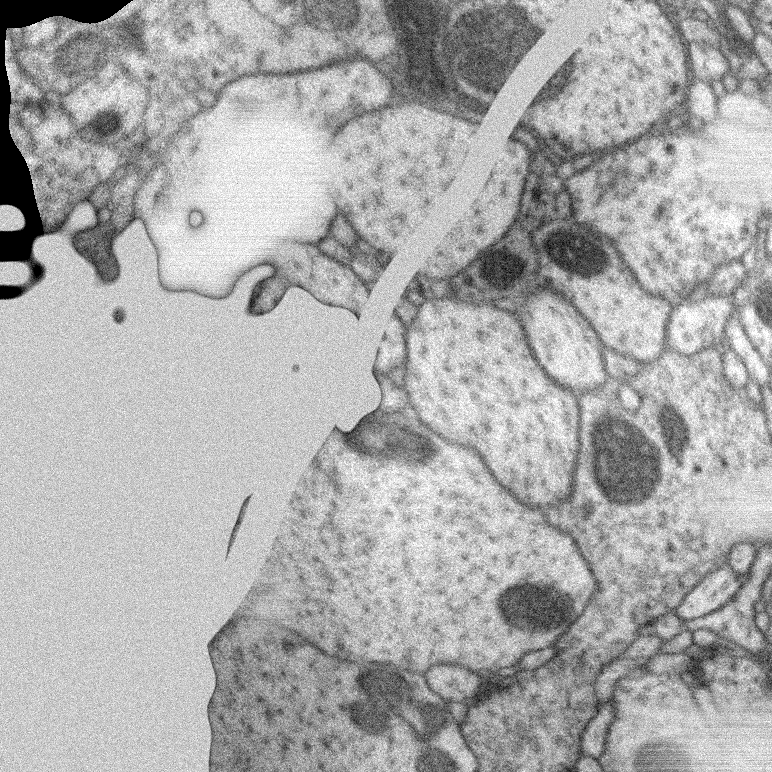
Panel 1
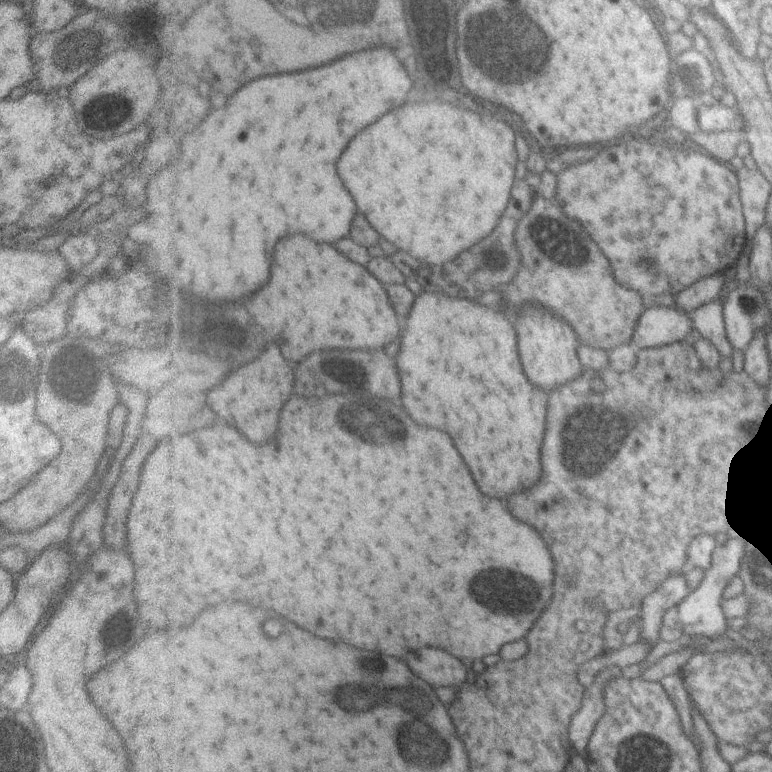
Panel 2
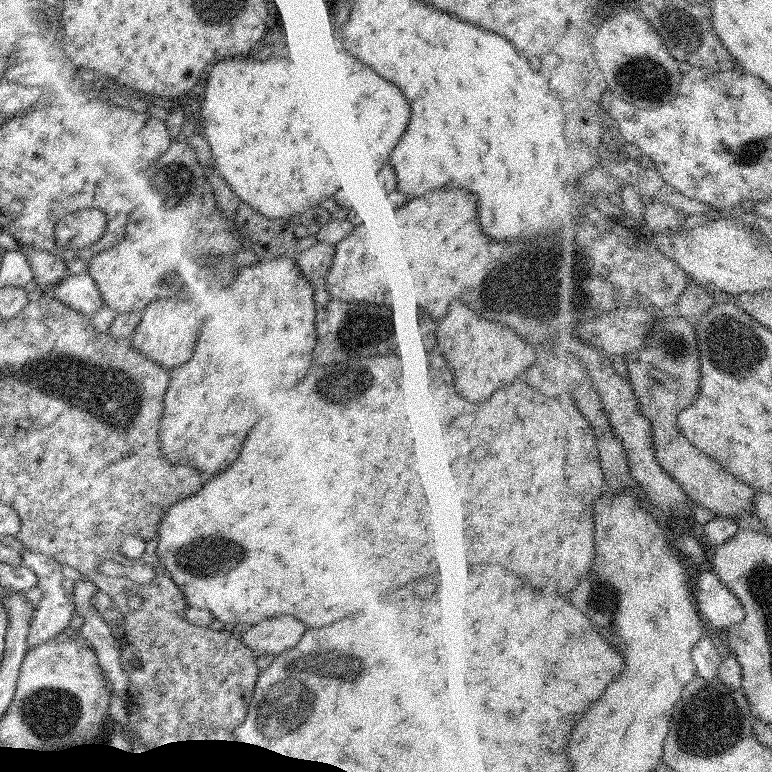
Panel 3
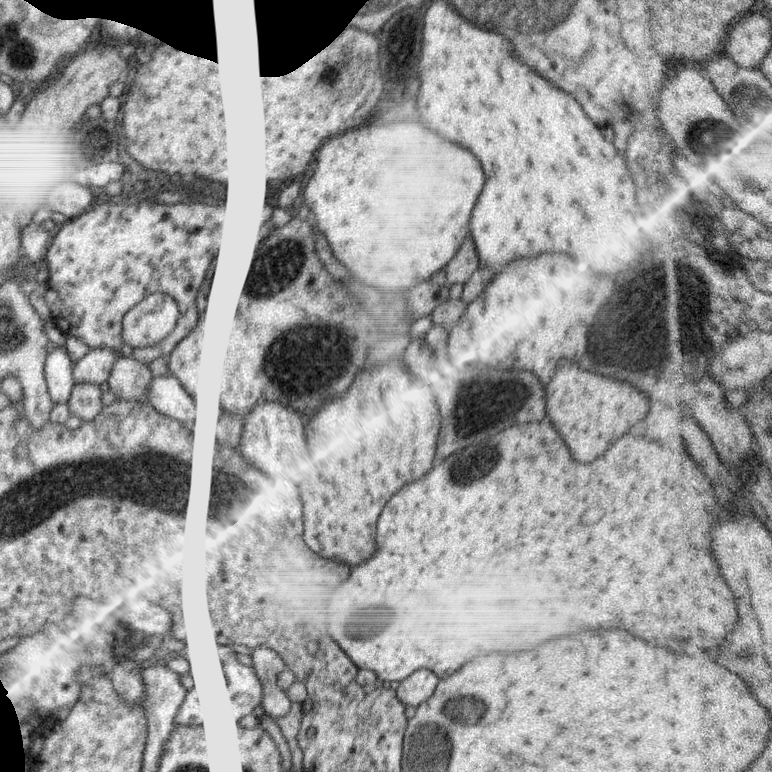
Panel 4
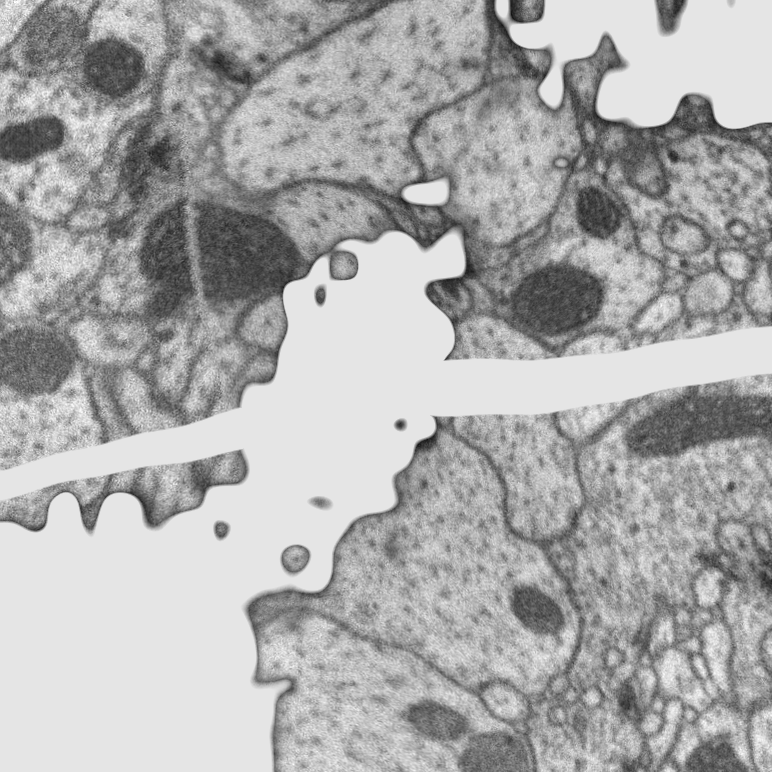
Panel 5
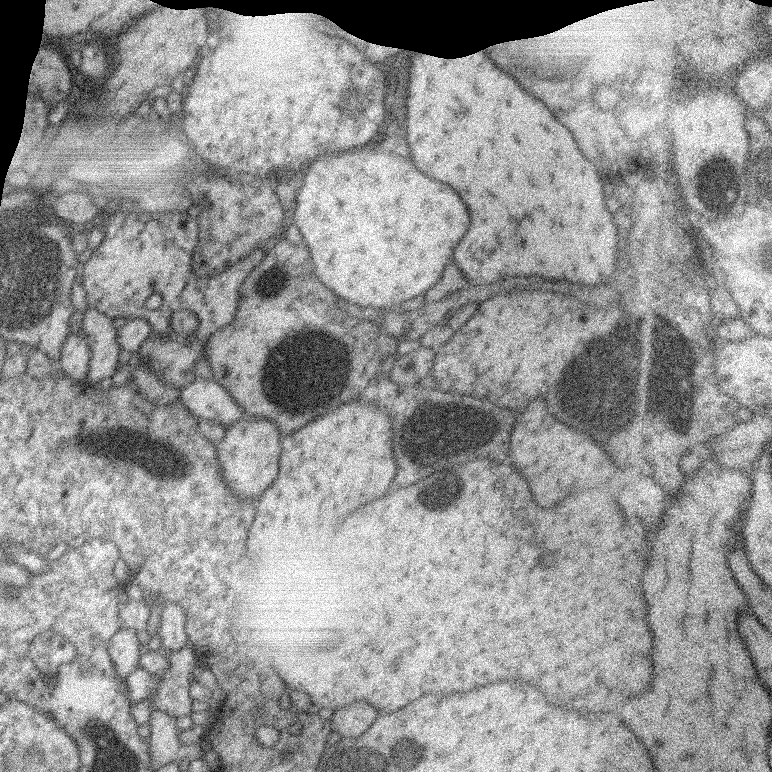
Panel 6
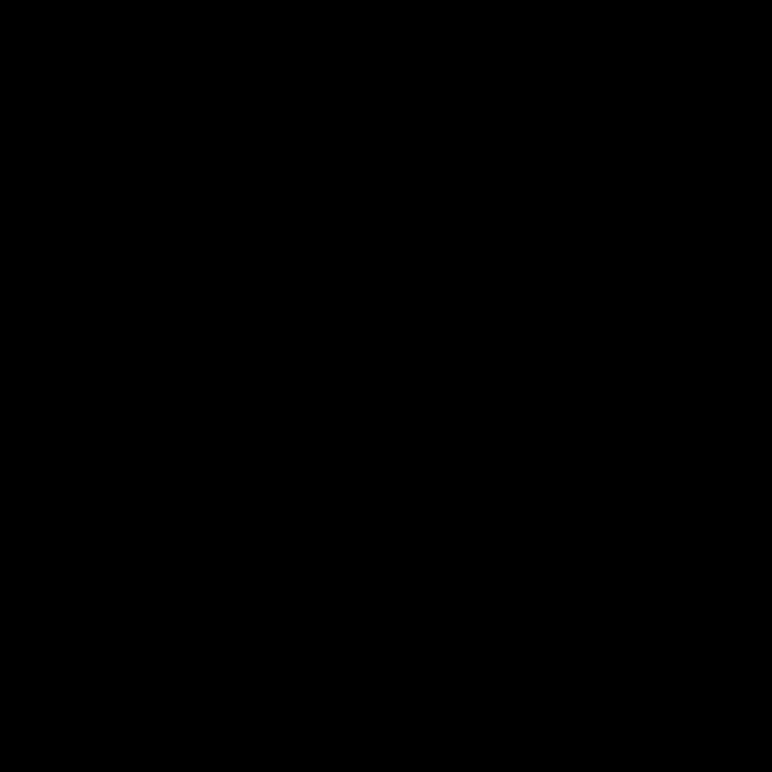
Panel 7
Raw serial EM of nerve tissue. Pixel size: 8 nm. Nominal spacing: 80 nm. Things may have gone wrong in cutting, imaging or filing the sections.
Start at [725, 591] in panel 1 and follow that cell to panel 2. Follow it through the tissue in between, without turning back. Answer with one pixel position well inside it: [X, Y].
[673, 590]

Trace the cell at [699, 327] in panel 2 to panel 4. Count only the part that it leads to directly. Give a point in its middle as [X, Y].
[97, 366]

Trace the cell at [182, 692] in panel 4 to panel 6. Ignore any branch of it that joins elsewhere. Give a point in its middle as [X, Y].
[125, 649]

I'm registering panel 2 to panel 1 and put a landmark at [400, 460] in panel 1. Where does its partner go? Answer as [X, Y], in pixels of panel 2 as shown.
[381, 439]

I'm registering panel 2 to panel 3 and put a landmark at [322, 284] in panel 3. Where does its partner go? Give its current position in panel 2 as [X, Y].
[394, 326]

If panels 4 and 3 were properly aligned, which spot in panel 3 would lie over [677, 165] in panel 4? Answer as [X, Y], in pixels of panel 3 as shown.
[602, 101]

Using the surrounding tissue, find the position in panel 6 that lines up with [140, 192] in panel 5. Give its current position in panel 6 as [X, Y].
[691, 308]

